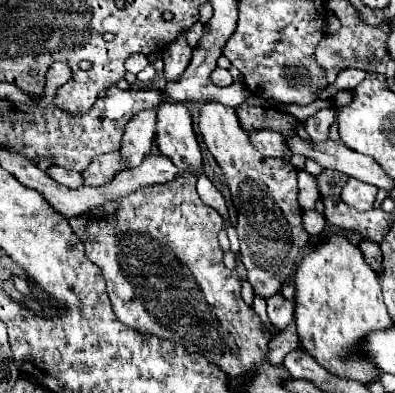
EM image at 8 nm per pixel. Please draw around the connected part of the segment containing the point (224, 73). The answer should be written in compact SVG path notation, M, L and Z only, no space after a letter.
M217 67L217 71L211 73L211 81L213 81L217 87L227 87L227 85L233 83L233 77L231 77L231 73L229 73L227 69L219 69L219 67Z

